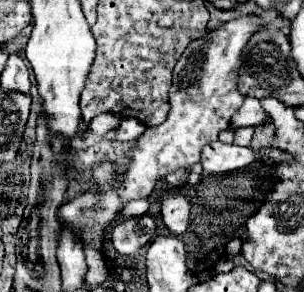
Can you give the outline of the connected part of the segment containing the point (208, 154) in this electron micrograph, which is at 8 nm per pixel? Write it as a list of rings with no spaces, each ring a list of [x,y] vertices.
[[[220,141],[208,143],[202,151],[202,169],[210,175],[230,173],[236,169],[242,169],[258,159],[258,151],[238,145],[226,145]]]

